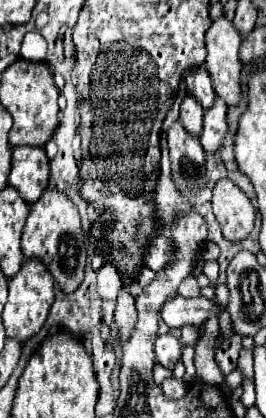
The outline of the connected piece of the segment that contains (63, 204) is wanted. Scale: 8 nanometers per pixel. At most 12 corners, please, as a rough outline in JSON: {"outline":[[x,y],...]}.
{"outline":[[45,189],[23,227],[25,257],[39,257],[65,293],[83,281],[79,213]]}

